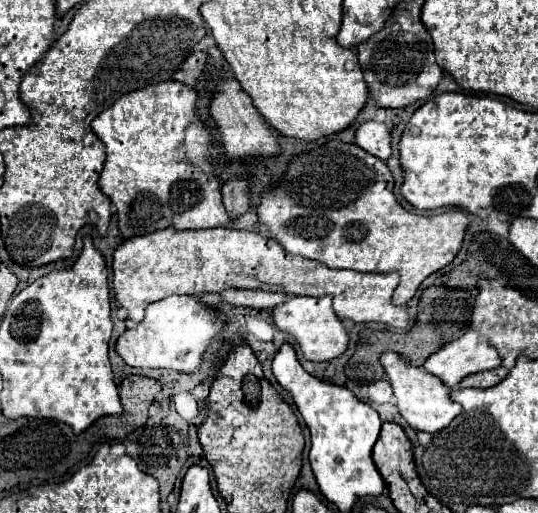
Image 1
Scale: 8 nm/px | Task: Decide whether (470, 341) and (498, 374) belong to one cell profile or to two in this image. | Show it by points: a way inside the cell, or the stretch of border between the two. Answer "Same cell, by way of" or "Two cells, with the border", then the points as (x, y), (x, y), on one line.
Two cells, with the border (459, 388), (458, 385), (463, 378), (477, 372), (494, 370), (502, 365)

